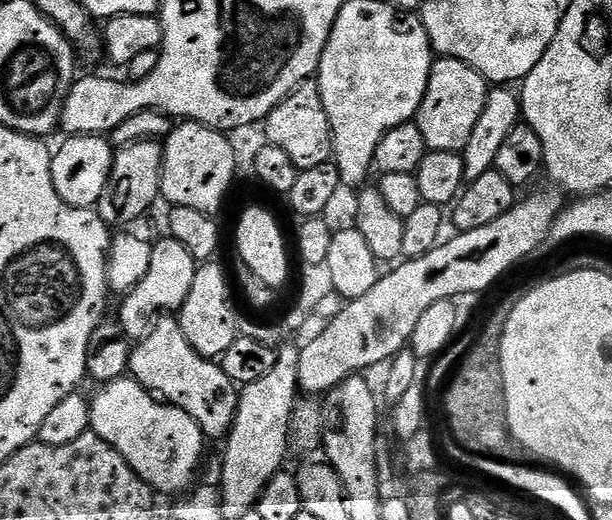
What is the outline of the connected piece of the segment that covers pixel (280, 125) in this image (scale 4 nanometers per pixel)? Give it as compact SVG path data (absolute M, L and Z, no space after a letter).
M315 78L299 83L268 115L262 124L264 139L278 145L294 161L297 172L314 169L333 158L332 130L326 117L326 105L322 105L322 93Z

